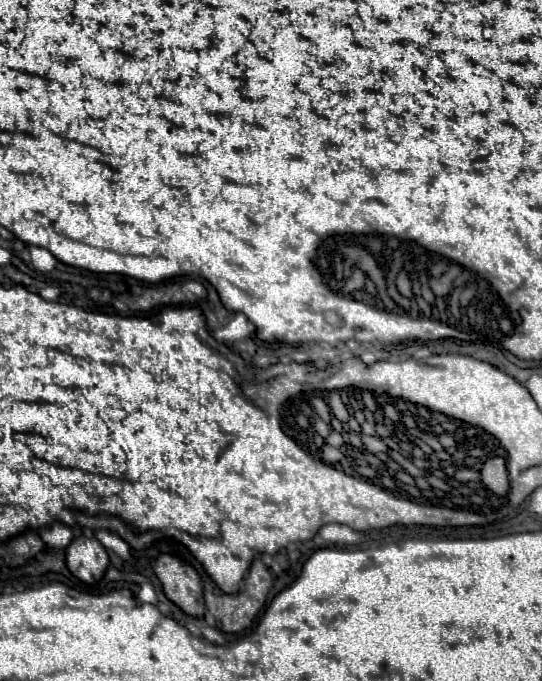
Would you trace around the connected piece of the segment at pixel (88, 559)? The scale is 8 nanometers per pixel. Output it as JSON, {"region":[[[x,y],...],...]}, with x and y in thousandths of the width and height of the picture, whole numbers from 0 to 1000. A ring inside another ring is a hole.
{"region":[[[144,787],[122,805],[122,828],[140,849],[173,858],[199,834],[199,814],[173,787]]]}

